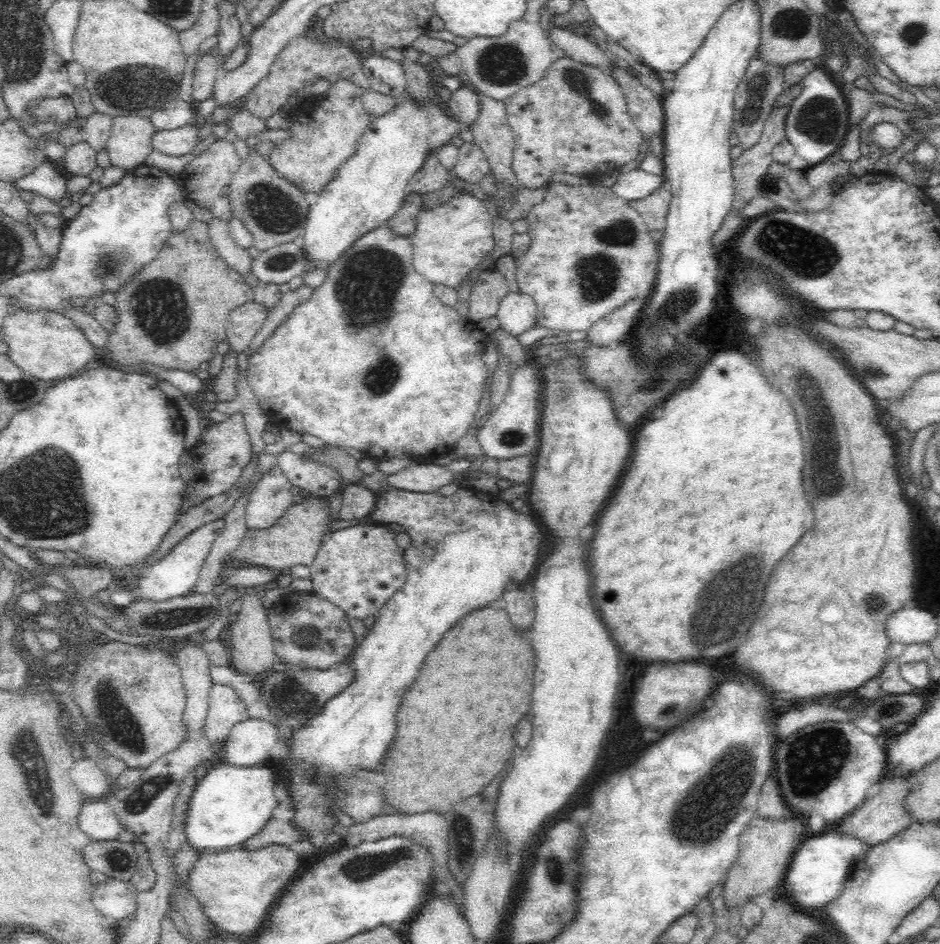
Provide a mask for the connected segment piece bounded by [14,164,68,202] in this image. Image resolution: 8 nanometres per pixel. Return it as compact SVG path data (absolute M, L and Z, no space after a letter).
M50 164L40 166L36 172L20 178L18 182L14 182L16 190L26 190L26 192L36 192L44 198L50 200L60 200L64 194L68 194L66 188L66 178L60 174L60 170L54 170Z

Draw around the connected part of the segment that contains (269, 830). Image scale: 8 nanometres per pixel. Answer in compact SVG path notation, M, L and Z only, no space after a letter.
M284 802L284 804L276 804L274 806L274 812L272 812L272 818L264 824L264 828L256 834L256 836L250 836L246 842L242 842L242 848L244 850L262 850L266 846L286 846L290 850L294 850L296 854L302 854L304 856L304 844L306 842L306 836L302 830L296 830L292 826L292 802Z

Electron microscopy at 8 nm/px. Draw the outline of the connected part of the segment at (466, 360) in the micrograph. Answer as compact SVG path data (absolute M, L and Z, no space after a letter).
M376 228L364 234L360 240L352 244L352 248L332 266L328 266L328 278L322 286L316 288L314 296L296 306L282 324L262 342L262 346L248 356L250 374L248 382L252 384L254 394L272 424L278 424L288 430L296 430L302 436L316 436L330 446L352 448L358 450L362 456L390 460L390 458L416 458L416 456L448 456L456 450L456 442L462 440L470 428L476 426L476 414L480 410L482 390L486 390L486 366L482 364L482 352L486 348L488 336L478 328L478 322L460 316L452 306L446 306L434 296L434 284L424 280L414 266L414 246L408 236L396 234L392 228Z

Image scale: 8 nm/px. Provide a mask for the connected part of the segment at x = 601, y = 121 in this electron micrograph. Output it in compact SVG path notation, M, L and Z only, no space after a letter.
M558 54L540 82L522 88L514 96L510 96L504 104L508 112L510 130L516 138L512 172L522 188L540 190L542 186L552 184L552 174L556 172L578 176L588 176L594 172L608 174L610 170L636 162L642 154L644 134L636 128L628 112L628 102L622 86L614 80L612 74L606 74L606 70L598 66L586 66L582 62L572 60L570 56Z

